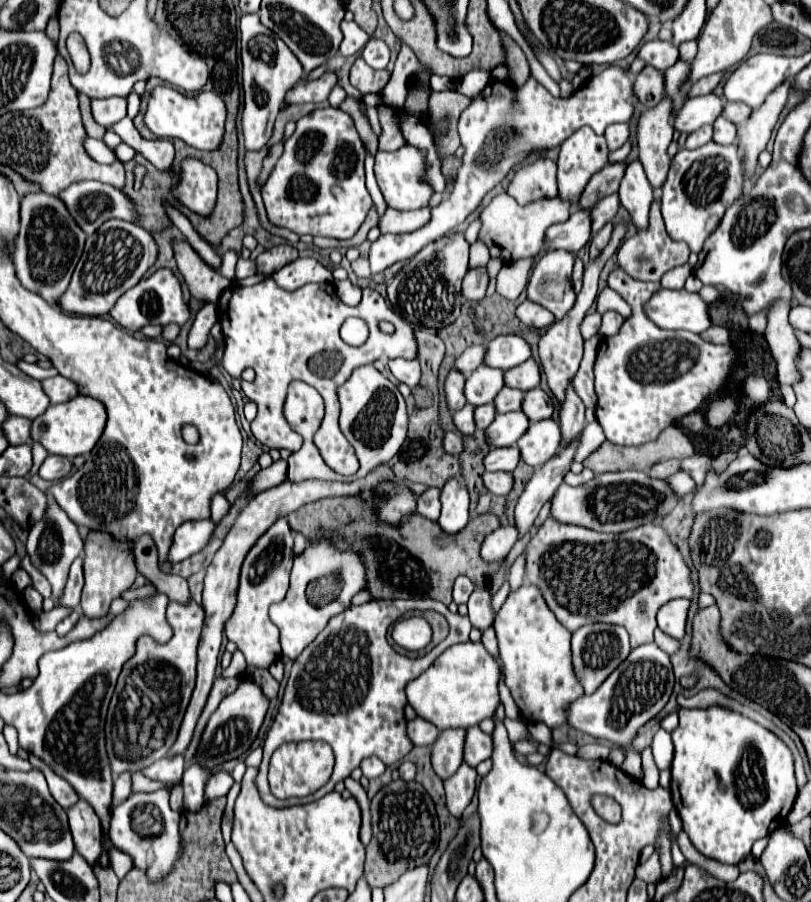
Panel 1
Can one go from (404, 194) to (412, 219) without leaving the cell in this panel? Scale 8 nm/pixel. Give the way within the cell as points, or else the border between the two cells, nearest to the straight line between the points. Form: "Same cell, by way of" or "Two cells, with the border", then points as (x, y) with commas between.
Two cells, with the border (389, 207), (396, 208), (397, 210), (402, 211), (416, 210), (419, 208), (428, 207)

